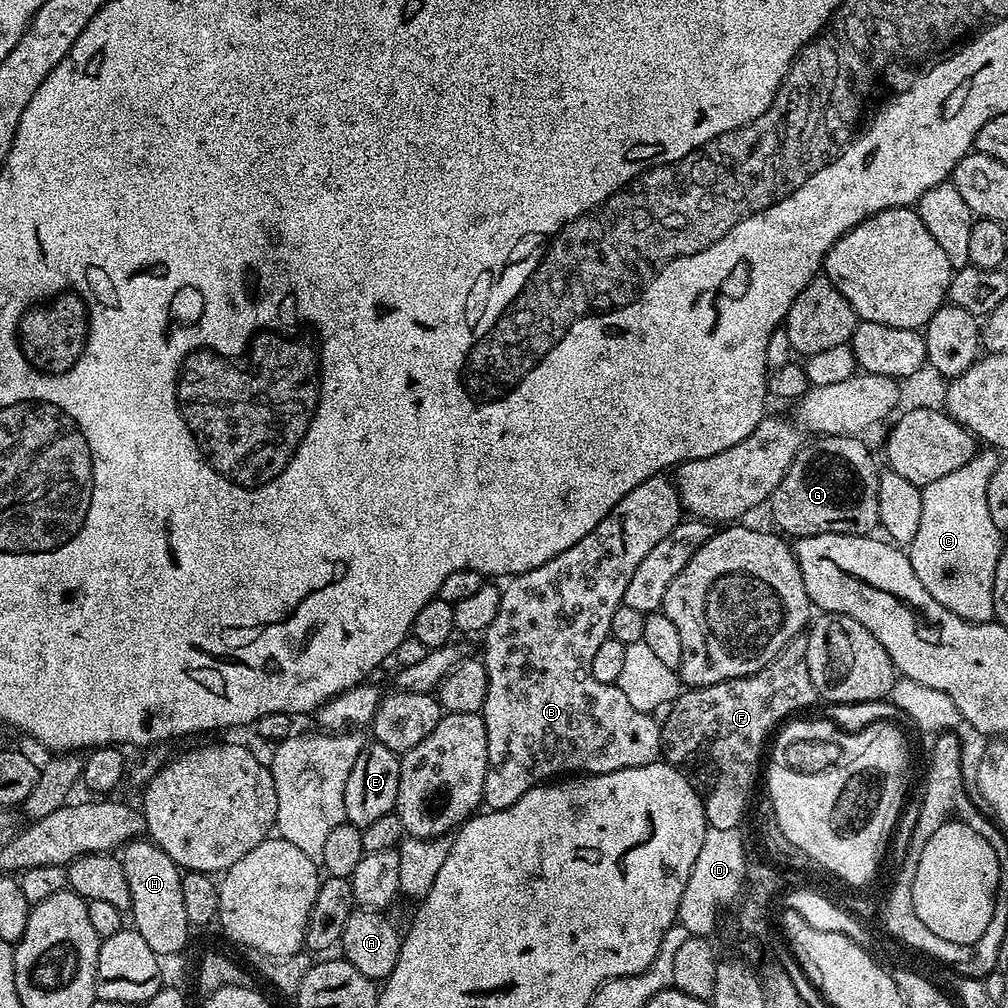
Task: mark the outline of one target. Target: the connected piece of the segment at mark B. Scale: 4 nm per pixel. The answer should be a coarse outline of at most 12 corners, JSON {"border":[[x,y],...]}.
{"border":[[667,475],[503,585],[485,809],[661,759],[594,650],[682,519]]}

